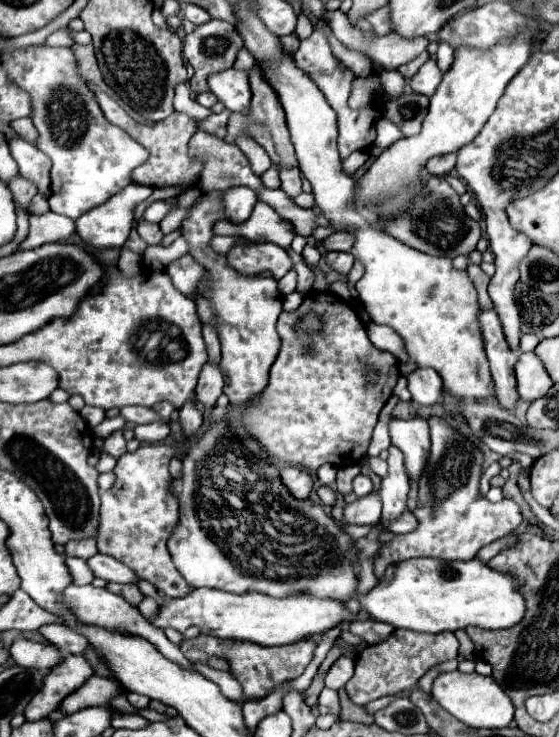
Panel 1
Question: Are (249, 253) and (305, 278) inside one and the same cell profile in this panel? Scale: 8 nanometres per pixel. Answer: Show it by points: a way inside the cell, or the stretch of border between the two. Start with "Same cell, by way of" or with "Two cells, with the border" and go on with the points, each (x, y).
Two cells, with the border (286, 249), (286, 252), (288, 252), (290, 258), (292, 259), (293, 269)

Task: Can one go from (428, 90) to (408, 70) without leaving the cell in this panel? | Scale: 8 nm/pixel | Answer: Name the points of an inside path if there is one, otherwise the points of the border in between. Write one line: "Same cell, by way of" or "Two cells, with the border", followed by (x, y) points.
Two cells, with the border (408, 82), (417, 74), (417, 71), (429, 59), (431, 59)

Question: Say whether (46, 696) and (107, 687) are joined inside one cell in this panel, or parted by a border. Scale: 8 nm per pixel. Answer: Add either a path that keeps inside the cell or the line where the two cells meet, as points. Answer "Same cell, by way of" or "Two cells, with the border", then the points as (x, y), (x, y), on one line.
Two cells, with the border (58, 709), (62, 700), (68, 694), (78, 690), (88, 678), (94, 675)

